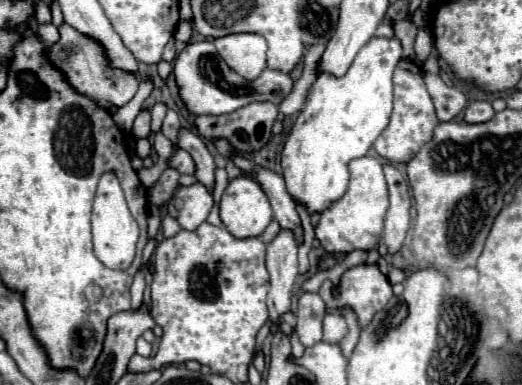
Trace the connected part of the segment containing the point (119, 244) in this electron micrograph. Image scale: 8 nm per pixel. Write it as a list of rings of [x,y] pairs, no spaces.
[[[112,171],[104,173],[98,183],[94,207],[92,207],[92,237],[94,237],[94,255],[110,269],[128,269],[136,243],[138,243],[138,225],[128,211],[122,187]]]

